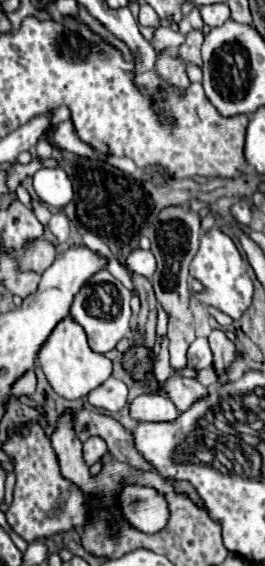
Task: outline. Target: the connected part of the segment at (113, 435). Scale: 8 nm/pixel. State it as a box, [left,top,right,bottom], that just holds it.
[74,410,152,470]

